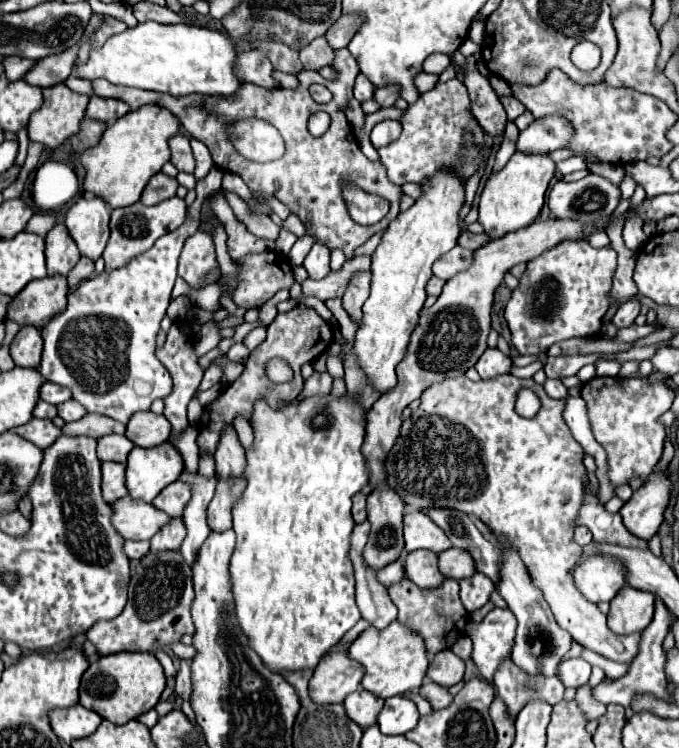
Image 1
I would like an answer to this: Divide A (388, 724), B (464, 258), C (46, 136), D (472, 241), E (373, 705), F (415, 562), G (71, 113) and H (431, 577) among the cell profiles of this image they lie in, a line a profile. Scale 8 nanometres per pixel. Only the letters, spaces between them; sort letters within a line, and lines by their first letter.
A
B
C G
D
E
F H

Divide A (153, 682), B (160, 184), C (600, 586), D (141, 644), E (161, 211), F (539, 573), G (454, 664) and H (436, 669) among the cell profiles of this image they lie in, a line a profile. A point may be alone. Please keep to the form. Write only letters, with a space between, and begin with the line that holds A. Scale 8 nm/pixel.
A
B
C
D
E
F
G H

